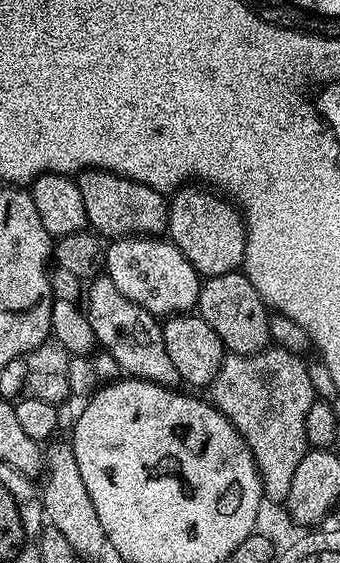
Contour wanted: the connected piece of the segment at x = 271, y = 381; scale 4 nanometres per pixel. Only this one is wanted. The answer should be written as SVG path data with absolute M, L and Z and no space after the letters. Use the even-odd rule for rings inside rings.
M268 346L257 354L237 356L224 355L217 378L209 385L210 399L221 414L230 418L231 424L249 446L263 483L263 495L268 501L286 501L293 473L297 471L301 458L309 450L305 438L305 414L317 399L306 373L307 365L302 355L295 355L289 349Z

